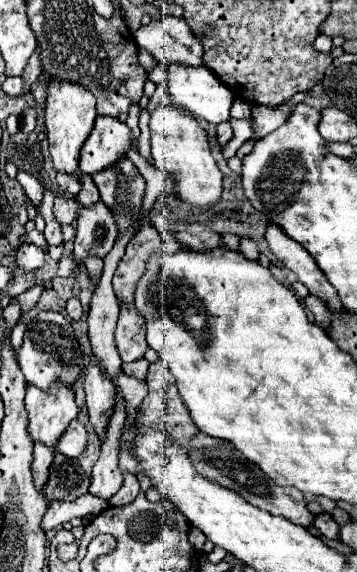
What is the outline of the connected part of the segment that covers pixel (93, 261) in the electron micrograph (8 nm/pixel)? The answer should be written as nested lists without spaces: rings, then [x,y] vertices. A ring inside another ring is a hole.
[[[88,258],[88,260],[84,260],[84,266],[88,268],[92,282],[98,282],[98,278],[100,278],[100,274],[102,274],[104,260],[102,260],[102,258]]]

